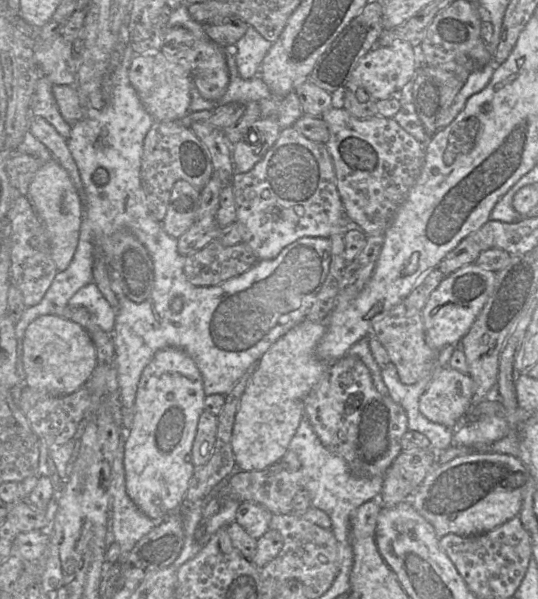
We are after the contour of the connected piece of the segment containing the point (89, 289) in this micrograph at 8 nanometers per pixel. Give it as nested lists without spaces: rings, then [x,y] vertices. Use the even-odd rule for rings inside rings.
[[[90,283],[78,290],[68,305],[86,309],[99,328],[106,333],[112,332],[116,309],[109,304],[96,284]]]

